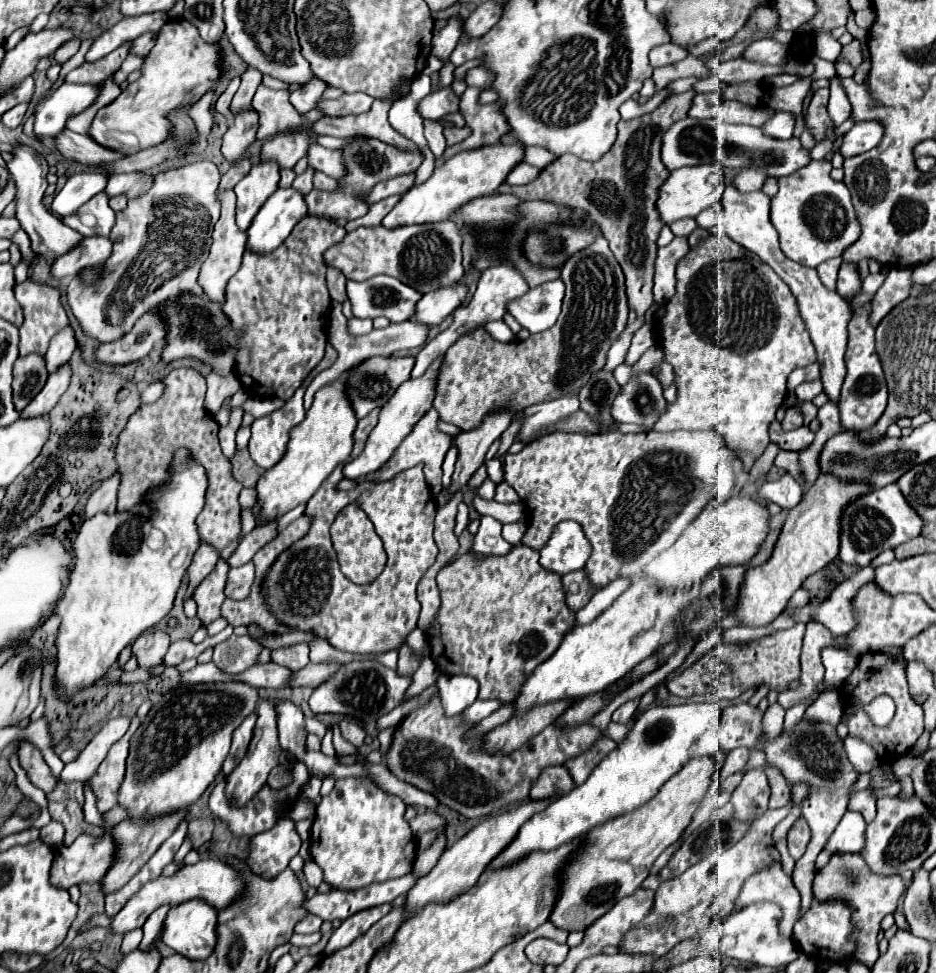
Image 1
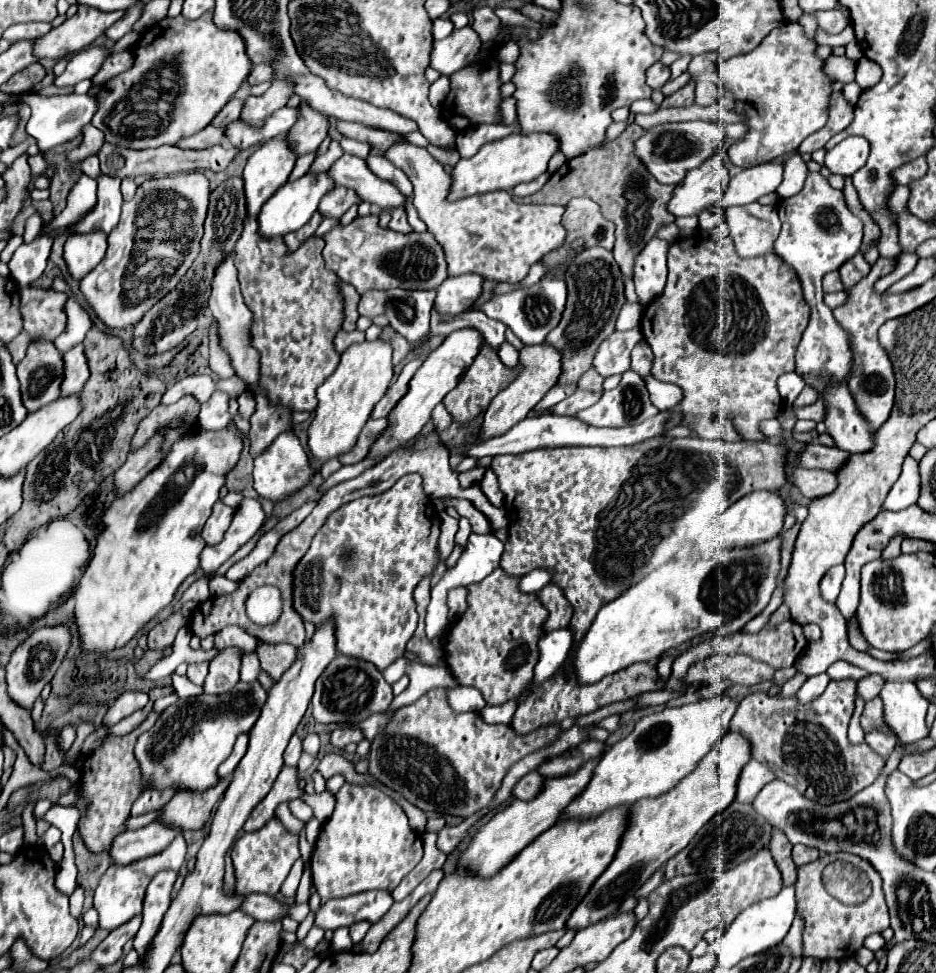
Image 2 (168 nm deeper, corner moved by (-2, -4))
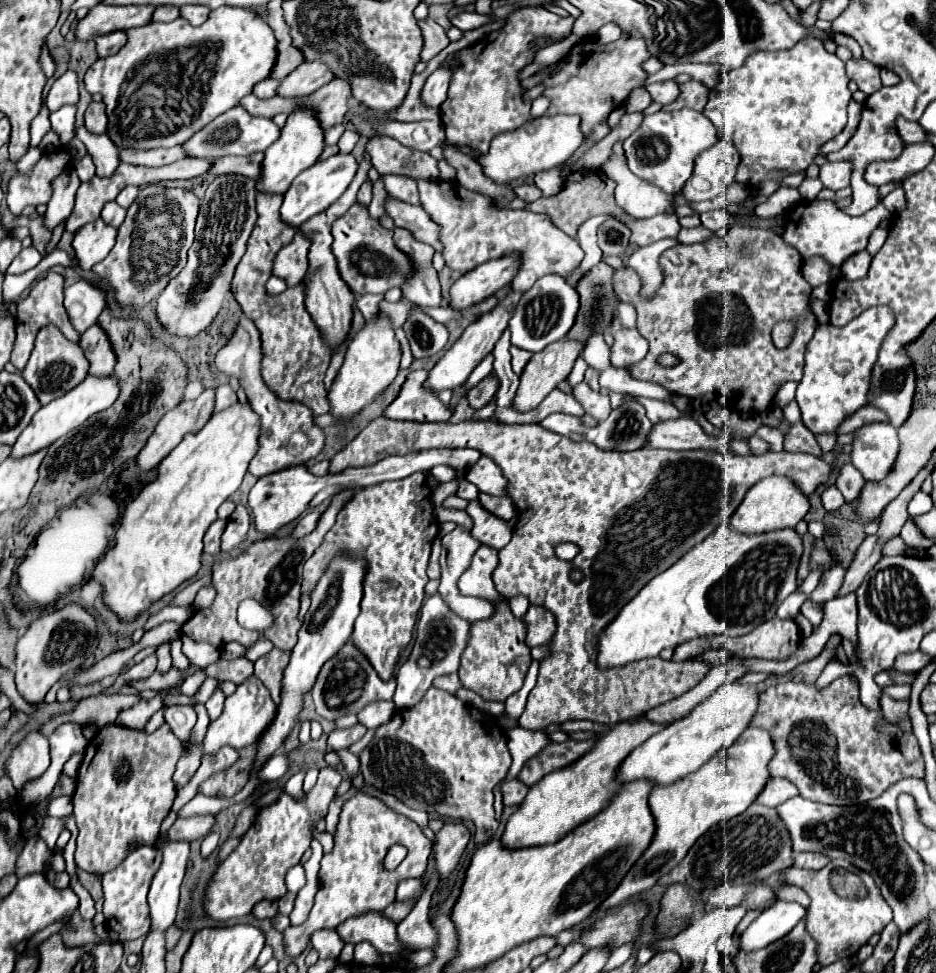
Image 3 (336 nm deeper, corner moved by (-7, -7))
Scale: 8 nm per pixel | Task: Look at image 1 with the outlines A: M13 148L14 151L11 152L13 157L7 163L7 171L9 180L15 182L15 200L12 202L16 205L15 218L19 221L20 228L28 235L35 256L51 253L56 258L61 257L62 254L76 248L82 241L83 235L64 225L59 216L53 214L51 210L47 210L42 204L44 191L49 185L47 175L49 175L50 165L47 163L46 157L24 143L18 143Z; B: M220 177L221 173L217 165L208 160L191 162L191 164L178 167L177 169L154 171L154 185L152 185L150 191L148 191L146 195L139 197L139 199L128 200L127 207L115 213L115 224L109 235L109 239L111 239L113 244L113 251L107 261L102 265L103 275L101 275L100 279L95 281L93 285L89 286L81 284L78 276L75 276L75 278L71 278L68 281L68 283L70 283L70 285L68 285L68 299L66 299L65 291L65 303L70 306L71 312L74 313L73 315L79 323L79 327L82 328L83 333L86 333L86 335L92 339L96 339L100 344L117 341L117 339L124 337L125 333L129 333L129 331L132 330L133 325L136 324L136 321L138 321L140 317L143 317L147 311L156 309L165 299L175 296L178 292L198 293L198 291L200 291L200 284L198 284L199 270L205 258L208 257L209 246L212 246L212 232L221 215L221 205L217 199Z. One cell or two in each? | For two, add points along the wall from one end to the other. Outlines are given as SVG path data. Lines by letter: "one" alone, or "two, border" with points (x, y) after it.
A: one
B: one

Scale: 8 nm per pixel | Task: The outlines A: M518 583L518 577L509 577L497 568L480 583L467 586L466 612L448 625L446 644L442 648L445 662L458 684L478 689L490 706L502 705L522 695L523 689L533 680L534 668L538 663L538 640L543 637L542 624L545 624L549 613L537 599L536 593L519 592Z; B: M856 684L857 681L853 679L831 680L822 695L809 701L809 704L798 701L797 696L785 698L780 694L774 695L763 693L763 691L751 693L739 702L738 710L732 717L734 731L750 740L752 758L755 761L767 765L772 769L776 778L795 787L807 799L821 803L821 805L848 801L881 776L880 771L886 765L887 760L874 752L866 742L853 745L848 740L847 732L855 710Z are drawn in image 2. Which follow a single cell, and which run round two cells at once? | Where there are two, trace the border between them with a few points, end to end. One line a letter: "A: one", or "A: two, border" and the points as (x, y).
A: one
B: one

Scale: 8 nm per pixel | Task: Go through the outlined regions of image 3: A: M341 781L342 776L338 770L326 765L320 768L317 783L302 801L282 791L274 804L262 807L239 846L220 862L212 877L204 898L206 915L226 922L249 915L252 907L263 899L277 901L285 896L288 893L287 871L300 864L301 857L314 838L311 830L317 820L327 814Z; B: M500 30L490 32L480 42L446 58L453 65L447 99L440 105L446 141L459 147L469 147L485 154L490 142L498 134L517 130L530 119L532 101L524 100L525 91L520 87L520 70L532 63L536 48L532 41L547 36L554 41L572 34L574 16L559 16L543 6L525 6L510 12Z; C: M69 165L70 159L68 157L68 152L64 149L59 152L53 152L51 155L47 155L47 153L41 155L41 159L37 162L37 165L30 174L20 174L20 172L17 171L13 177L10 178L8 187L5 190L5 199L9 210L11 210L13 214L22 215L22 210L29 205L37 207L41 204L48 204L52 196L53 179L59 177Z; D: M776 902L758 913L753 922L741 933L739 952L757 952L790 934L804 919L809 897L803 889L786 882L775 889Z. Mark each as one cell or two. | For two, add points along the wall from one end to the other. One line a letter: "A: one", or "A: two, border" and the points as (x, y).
A: one
B: one
C: one
D: two, border (776, 899), (797, 901), (805, 909)

